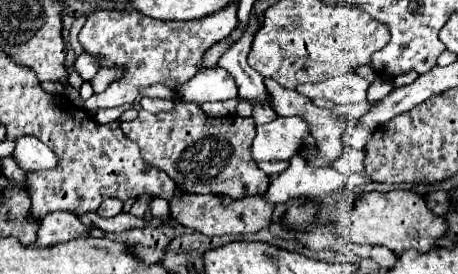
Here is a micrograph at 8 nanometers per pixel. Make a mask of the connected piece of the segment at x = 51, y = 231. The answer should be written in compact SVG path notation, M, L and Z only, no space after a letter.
M50 213L44 221L40 221L36 247L52 247L78 237L90 237L90 227L84 225L74 213Z

